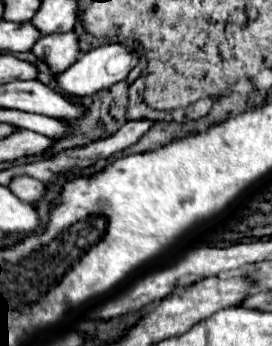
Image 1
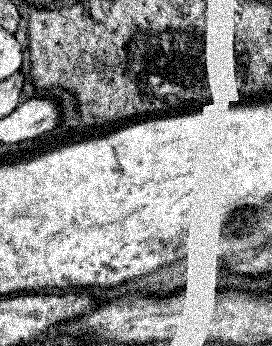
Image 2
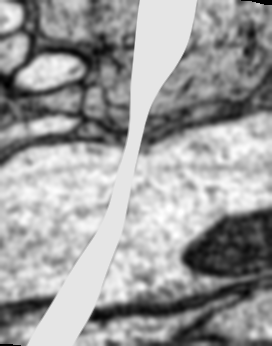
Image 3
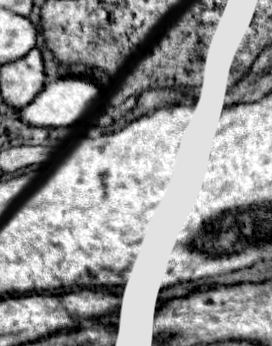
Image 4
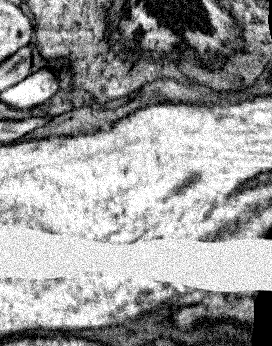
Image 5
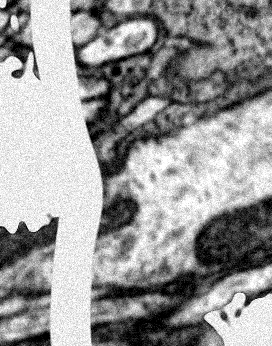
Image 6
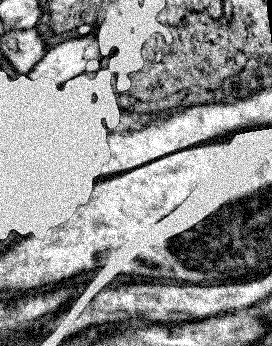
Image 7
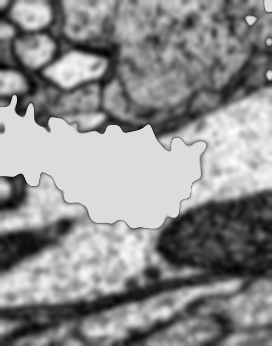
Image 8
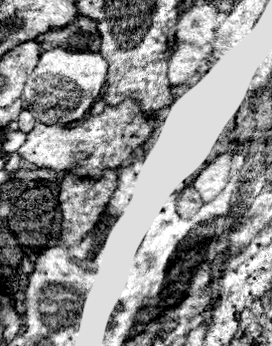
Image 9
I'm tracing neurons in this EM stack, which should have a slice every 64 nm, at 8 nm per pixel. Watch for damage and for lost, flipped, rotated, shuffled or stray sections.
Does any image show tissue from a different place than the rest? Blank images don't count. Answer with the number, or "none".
9

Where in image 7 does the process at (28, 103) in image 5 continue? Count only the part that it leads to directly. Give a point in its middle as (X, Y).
(75, 57)

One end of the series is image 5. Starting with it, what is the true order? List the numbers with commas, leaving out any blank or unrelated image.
5, 2, 4, 3, 8, 7, 1, 6

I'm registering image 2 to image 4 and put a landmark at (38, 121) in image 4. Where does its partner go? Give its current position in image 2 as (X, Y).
(14, 129)

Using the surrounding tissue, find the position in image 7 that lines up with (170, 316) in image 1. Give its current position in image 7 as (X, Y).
(193, 344)

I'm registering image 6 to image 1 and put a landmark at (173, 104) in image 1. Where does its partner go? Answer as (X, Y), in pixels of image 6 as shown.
(178, 90)

